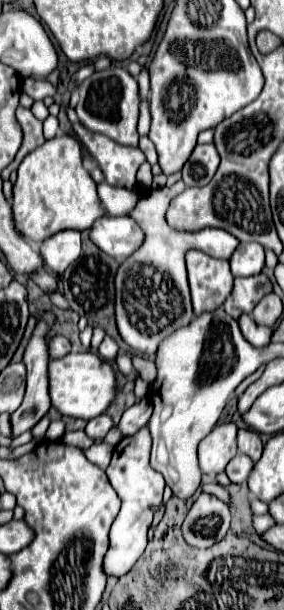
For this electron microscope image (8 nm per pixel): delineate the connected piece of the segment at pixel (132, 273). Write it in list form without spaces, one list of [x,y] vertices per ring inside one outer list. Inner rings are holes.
[[[183,181],[171,185],[171,187],[161,187],[161,189],[151,189],[149,193],[145,193],[143,199],[137,201],[137,205],[129,211],[129,217],[137,221],[137,225],[143,229],[145,239],[141,243],[141,247],[127,257],[117,273],[115,273],[115,323],[117,323],[117,331],[121,335],[121,339],[137,353],[155,355],[155,349],[159,345],[159,341],[163,341],[163,337],[167,337],[169,333],[173,333],[175,329],[189,325],[191,317],[193,317],[193,309],[191,309],[191,297],[189,297],[189,285],[187,285],[187,269],[185,269],[185,253],[191,249],[201,249],[203,253],[217,257],[217,259],[229,259],[231,253],[235,251],[235,247],[239,245],[239,240],[233,235],[229,235],[223,229],[201,229],[199,233],[175,233],[175,229],[171,229],[165,223],[165,211],[169,201],[179,195],[183,191]]]

